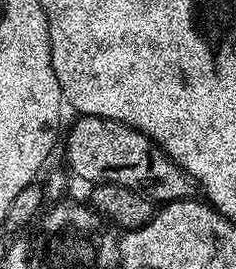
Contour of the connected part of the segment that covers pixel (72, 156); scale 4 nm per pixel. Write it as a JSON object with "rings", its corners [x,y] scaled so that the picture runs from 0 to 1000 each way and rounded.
{"rings":[[[411,431],[322,439],[271,535],[271,580],[309,647],[390,669],[394,688],[496,684],[568,699],[661,751],[784,740],[809,717],[797,710],[822,699],[805,658],[614,491],[496,446]]]}

